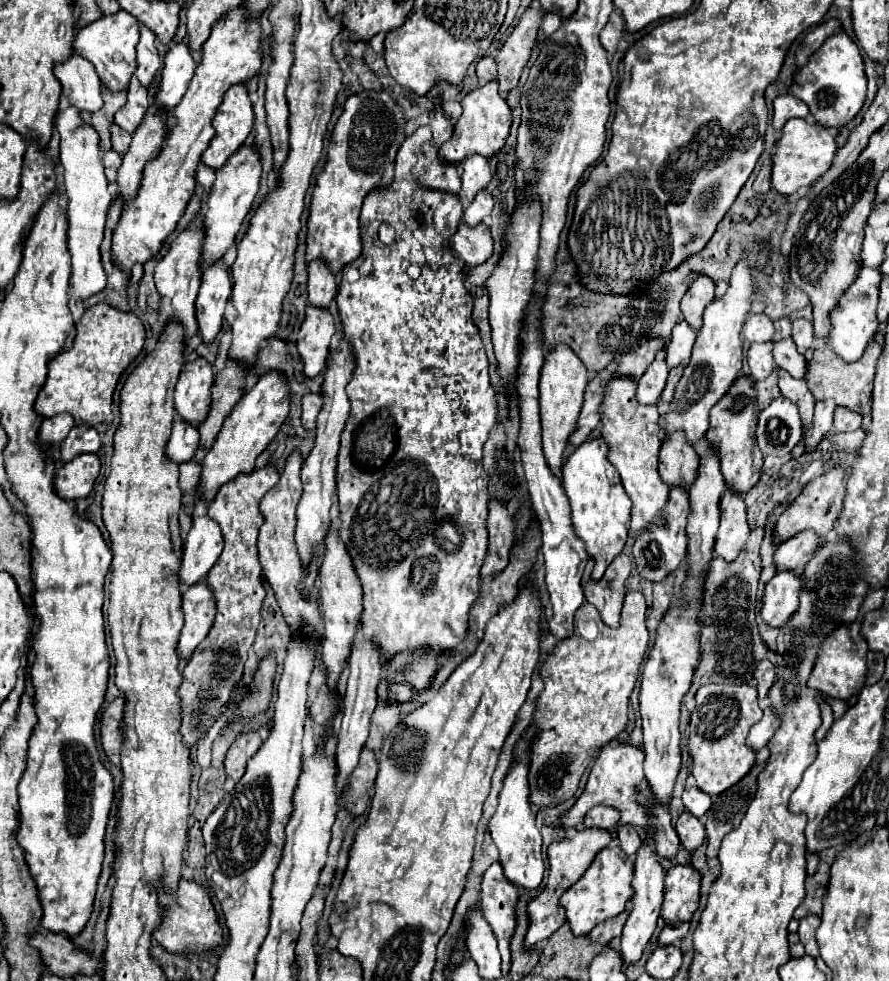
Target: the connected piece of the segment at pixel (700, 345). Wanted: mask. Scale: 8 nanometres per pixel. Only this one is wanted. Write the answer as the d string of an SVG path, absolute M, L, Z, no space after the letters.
M742 258L730 278L730 286L722 298L712 300L712 304L704 312L704 324L698 330L698 338L692 350L690 364L684 368L684 376L678 382L676 394L666 412L666 424L662 426L664 434L672 434L676 430L686 432L688 442L700 440L708 430L708 412L710 408L726 394L734 378L740 376L742 370L742 326L750 314L750 306L754 302L756 284L752 278L752 268L748 258Z

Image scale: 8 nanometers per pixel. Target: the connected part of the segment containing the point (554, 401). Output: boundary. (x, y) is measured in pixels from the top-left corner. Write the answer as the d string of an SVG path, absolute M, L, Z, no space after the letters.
M558 344L552 352L546 354L546 362L540 372L540 420L542 420L542 446L544 456L552 474L562 480L562 464L564 464L564 450L570 434L576 430L578 414L584 402L584 390L588 386L588 370L582 360L566 346Z

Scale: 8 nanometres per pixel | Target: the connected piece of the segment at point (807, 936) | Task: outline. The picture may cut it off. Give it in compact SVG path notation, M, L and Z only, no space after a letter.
M804 916L800 920L800 928L798 928L798 934L800 934L800 942L804 944L806 948L806 954L816 958L818 956L818 946L816 946L816 930L820 926L820 916Z

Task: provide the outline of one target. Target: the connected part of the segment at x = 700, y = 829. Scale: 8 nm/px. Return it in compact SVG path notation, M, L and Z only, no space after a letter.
M688 812L680 814L678 822L676 822L676 832L680 836L680 842L686 850L694 852L706 838L704 834L704 824L696 818L696 816L690 816Z

